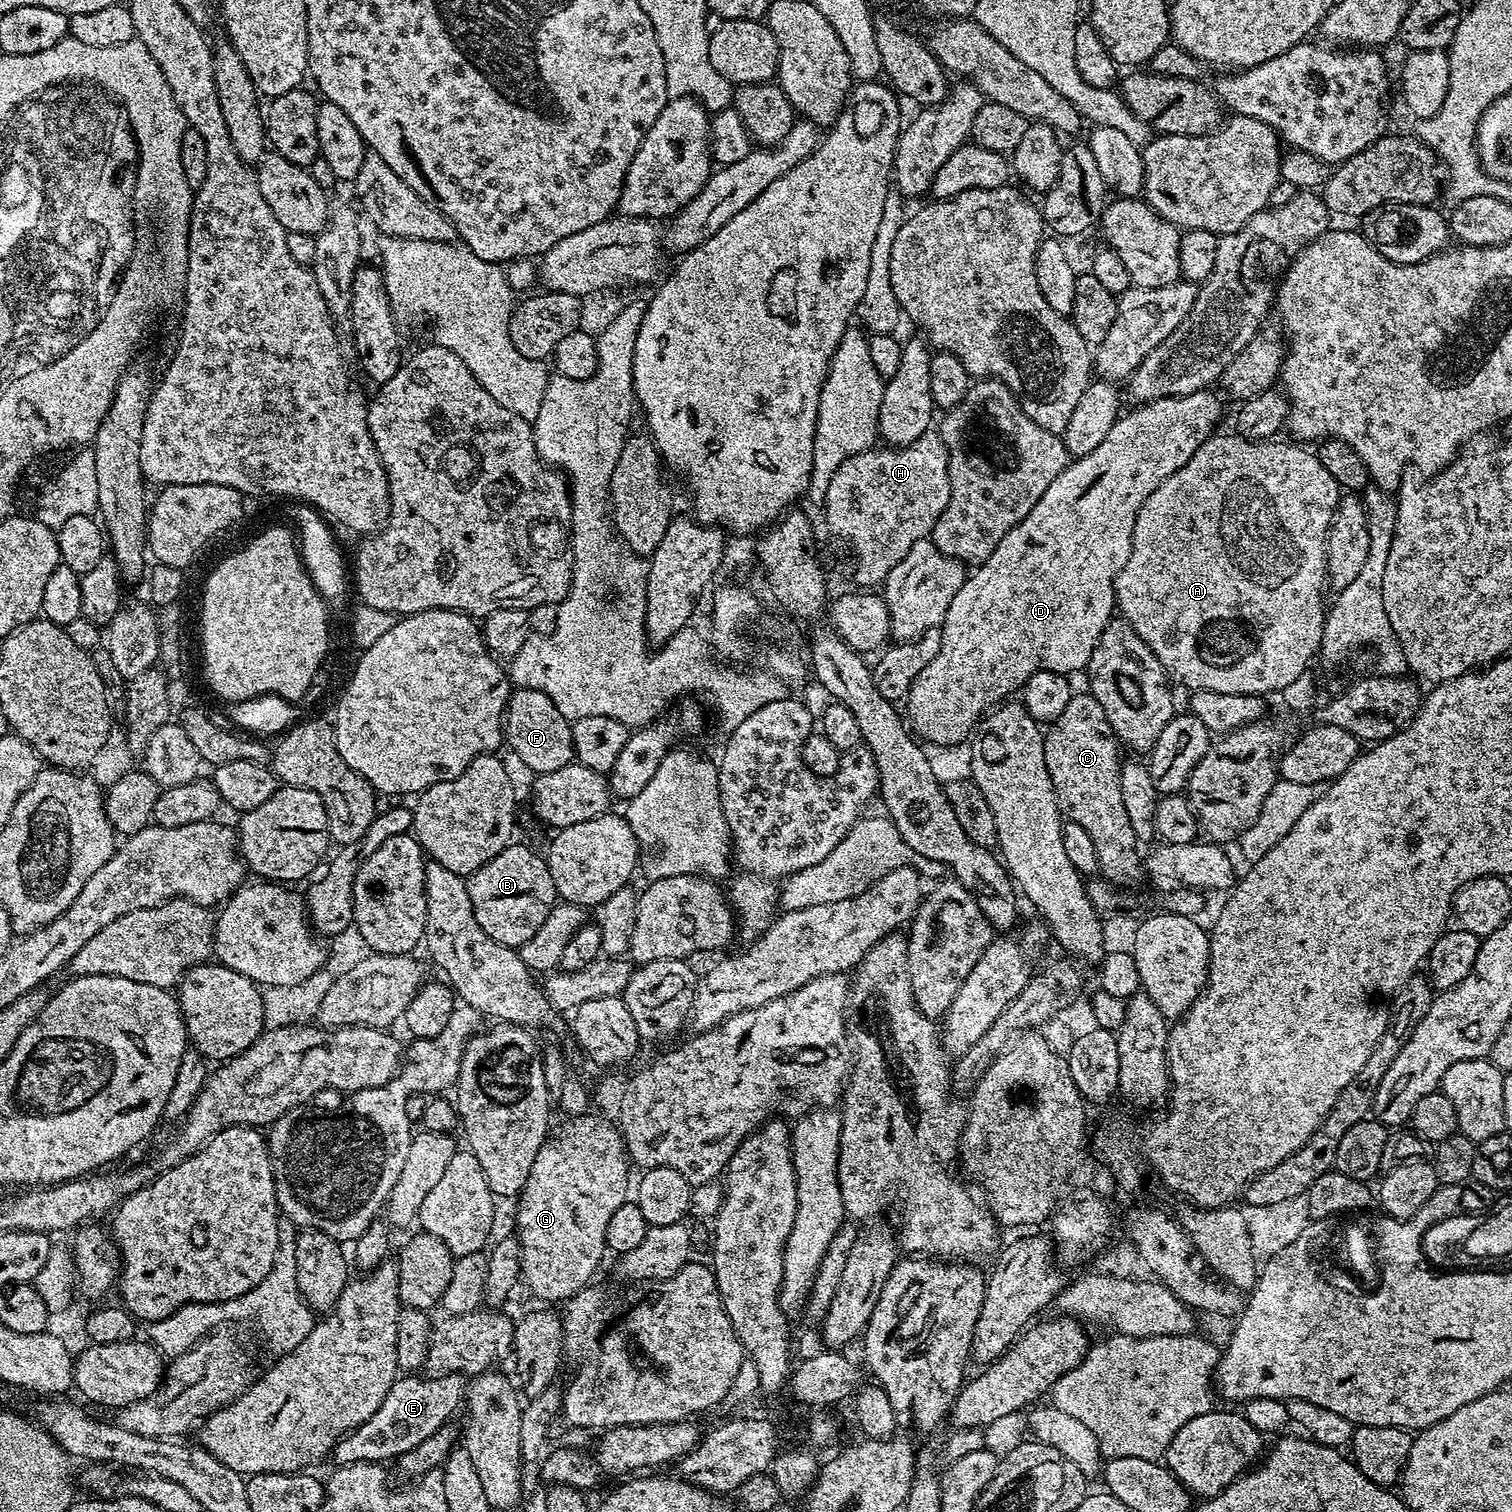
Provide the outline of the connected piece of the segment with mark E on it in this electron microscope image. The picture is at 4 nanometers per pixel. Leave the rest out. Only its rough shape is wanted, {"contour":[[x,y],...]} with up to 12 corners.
{"contour":[[465,1377],[398,1378],[338,1441],[340,1466],[392,1462],[466,1400]]}

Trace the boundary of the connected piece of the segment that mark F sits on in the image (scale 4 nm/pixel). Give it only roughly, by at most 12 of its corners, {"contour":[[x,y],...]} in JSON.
{"contour":[[516,688],[504,740],[532,774],[574,760],[571,723],[546,694]]}

